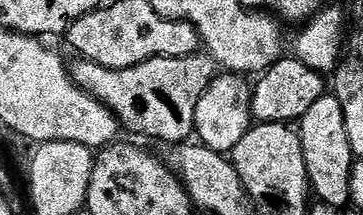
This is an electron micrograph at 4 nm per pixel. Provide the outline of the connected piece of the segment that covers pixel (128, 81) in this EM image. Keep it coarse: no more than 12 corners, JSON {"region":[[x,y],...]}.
{"region":[[199,57],[70,73],[125,131],[184,144],[218,69]]}

